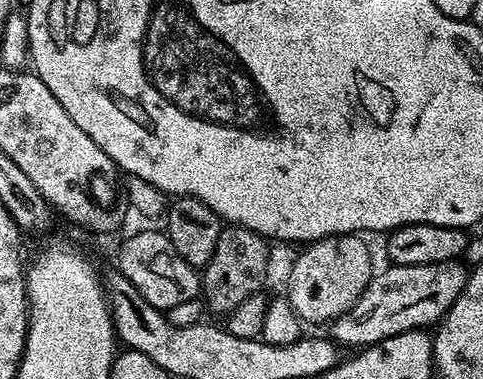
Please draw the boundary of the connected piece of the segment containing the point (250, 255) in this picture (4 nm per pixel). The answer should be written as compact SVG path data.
M239 226L223 229L212 260L202 269L202 300L209 313L229 314L264 288L264 279L268 276L268 247L269 241L254 230Z

